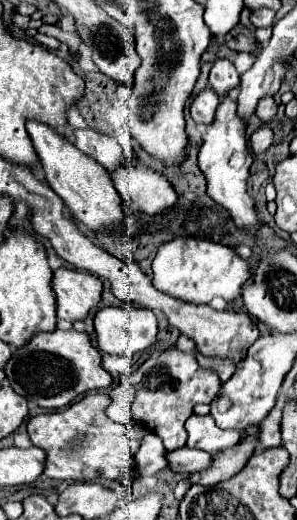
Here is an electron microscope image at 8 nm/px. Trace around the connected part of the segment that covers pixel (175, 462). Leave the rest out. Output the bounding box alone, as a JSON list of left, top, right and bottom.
[166,447,212,475]

